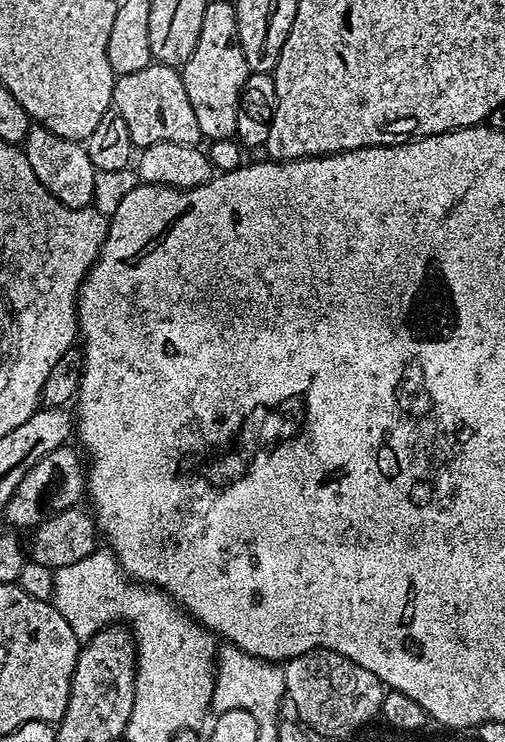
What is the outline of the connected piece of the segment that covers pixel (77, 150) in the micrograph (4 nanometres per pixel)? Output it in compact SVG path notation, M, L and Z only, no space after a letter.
M33 123L22 147L26 162L30 162L30 170L34 170L34 178L38 178L38 182L46 186L48 193L58 198L58 202L62 202L67 208L86 208L91 205L97 170L94 162L90 162L87 147L81 141L56 136L40 124Z

